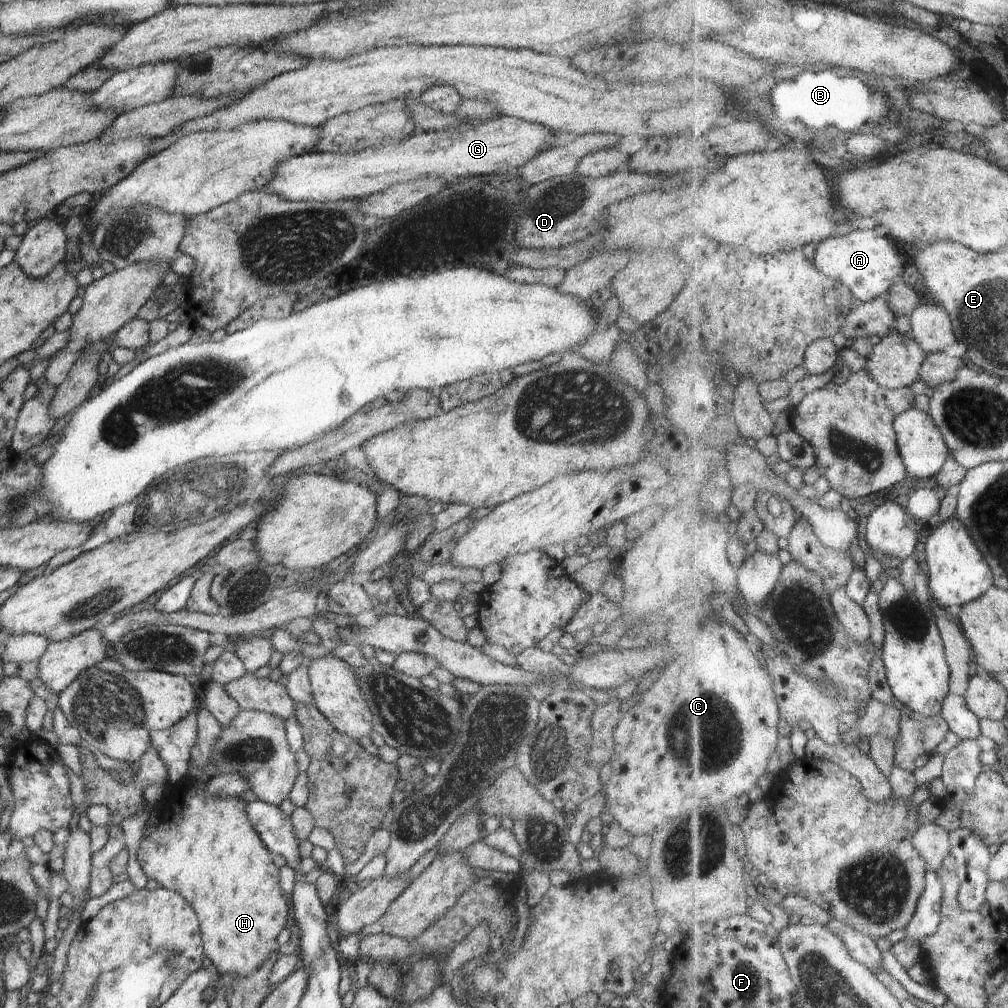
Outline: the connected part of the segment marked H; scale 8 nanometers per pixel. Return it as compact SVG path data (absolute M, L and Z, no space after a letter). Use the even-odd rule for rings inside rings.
M190 774L183 781L176 783L173 787L174 790L164 793L161 802L155 807L160 813L158 816L157 827L153 829L147 827L143 830L142 838L137 850L137 861L140 868L146 873L146 876L152 880L156 880L158 884L162 884L164 888L177 892L188 904L194 909L197 914L199 922L201 937L203 940L203 951L205 955L212 961L212 964L217 968L220 974L239 974L240 977L248 976L252 971L259 969L259 966L264 962L265 958L269 956L272 951L277 951L279 946L276 938L283 928L286 928L291 922L290 902L286 895L282 894L279 884L279 868L274 865L273 855L266 848L263 840L258 836L256 829L247 817L247 802L243 801L240 797L226 795L219 797L218 795L209 795L205 791L205 784L196 783L190 777Z

